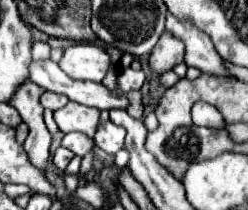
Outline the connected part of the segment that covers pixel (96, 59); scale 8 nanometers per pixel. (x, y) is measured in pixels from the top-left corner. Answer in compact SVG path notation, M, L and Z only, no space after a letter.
M76 44L68 48L60 60L60 68L74 80L102 82L112 68L112 60L104 48L94 44Z

